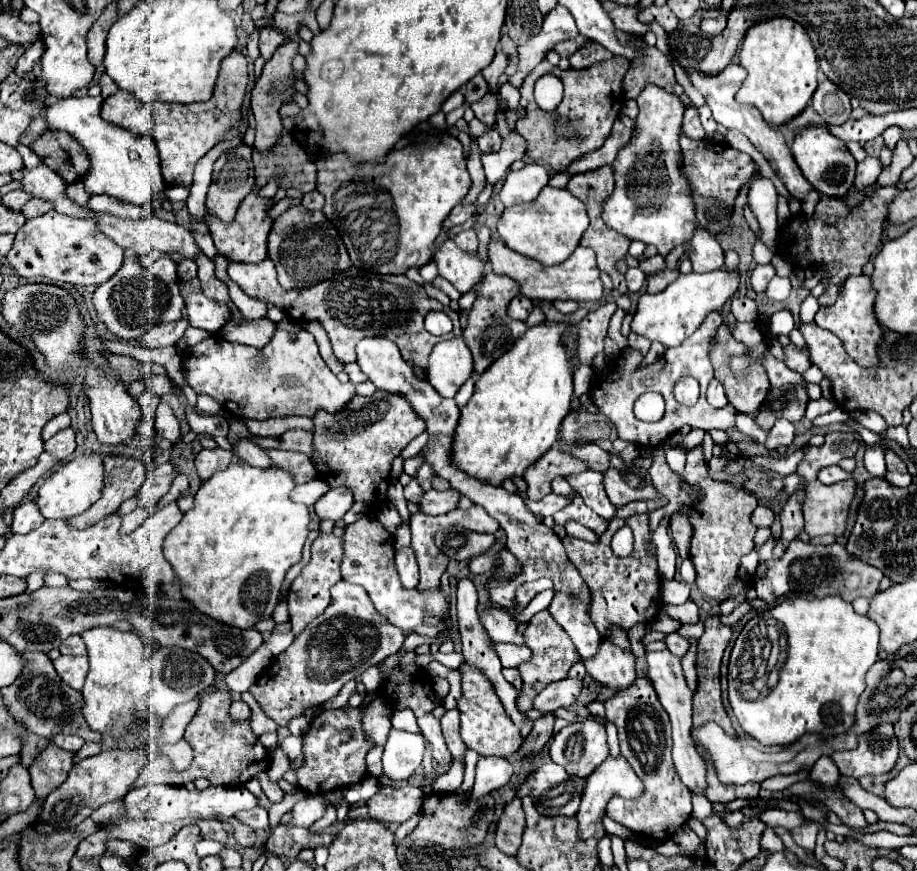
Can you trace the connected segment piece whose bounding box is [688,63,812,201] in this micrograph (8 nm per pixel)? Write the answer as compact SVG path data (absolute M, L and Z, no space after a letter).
M730 63L724 71L720 71L720 73L716 73L716 75L696 73L696 69L688 69L688 79L690 79L690 83L704 95L706 105L712 109L712 115L714 115L716 123L724 125L726 129L736 129L736 131L744 133L744 135L748 137L748 141L768 159L770 167L772 167L774 173L782 179L782 183L786 185L788 193L790 193L792 197L796 197L798 201L802 201L802 199L812 191L812 185L804 179L804 175L800 173L798 165L794 163L794 157L792 157L792 153L790 153L790 149L788 149L788 145L786 145L784 133L782 133L780 129L770 129L770 125L762 119L762 115L760 115L760 111L758 111L756 107L752 107L752 105L742 105L742 103L738 103L736 97L734 97L734 95L738 93L738 89L740 89L744 77L746 77L744 69L742 69L740 65L736 65L736 63Z

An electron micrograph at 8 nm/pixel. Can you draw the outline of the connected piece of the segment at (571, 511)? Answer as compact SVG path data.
M574 497L574 501L572 501L566 509L558 511L558 513L554 515L554 521L556 521L558 525L566 525L568 521L578 521L578 523L586 525L588 529L592 529L596 535L604 533L606 527L608 527L608 521L600 519L580 497Z

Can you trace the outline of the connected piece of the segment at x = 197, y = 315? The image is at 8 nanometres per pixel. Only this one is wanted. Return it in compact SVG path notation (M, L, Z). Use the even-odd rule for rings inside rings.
M198 279L182 281L182 297L186 299L186 313L192 327L200 327L214 335L230 321L228 307L206 297Z

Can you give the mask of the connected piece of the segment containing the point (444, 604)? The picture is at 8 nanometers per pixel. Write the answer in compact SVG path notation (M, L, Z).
M362 517L360 521L346 527L344 533L344 559L342 559L342 579L352 581L356 585L362 585L374 607L398 629L402 629L406 635L412 633L418 625L424 625L424 619L432 615L434 619L442 621L448 611L448 599L442 587L436 589L404 589L400 585L400 577L396 573L394 563L394 537L388 535L388 531L376 521L376 517Z

